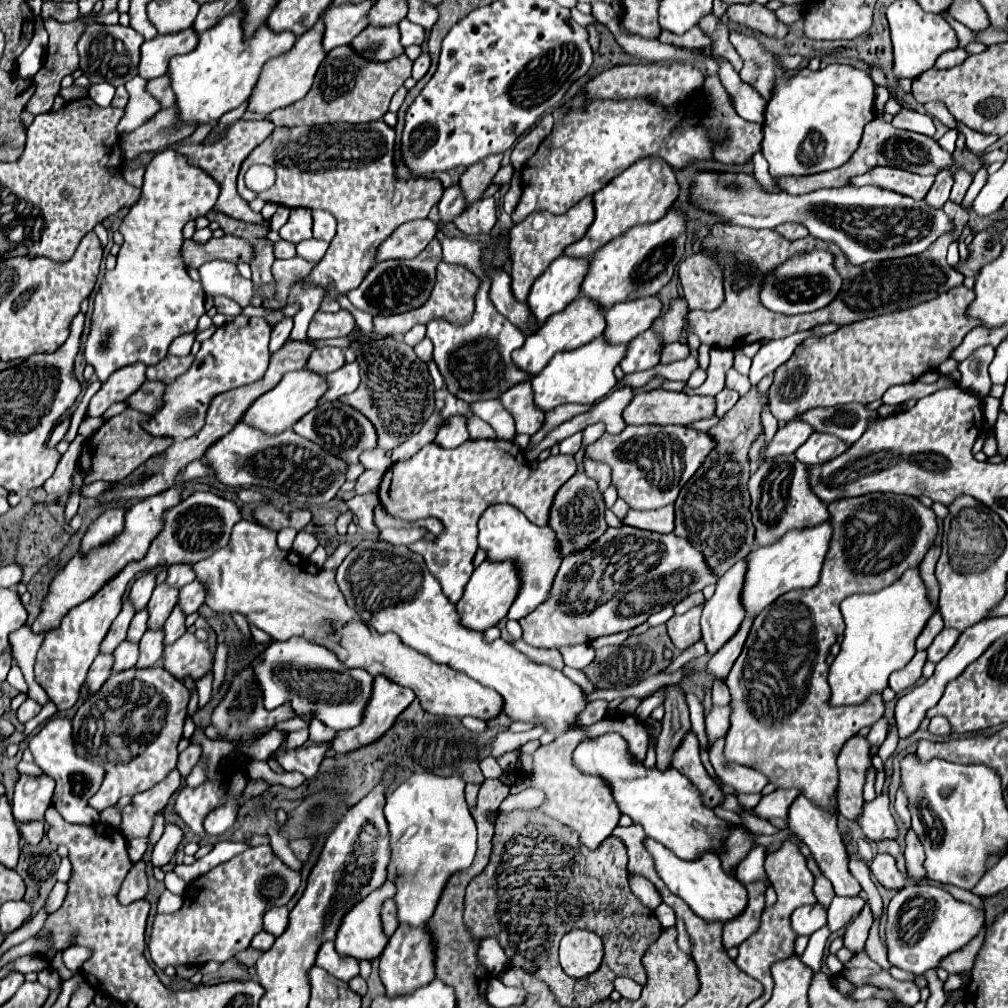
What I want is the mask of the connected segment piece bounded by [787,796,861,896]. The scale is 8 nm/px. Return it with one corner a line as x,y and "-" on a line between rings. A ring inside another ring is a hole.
799,796
793,802
793,806
789,808
787,822
789,822
789,828
809,846
819,870
831,880
835,894
837,896
859,896
861,886
851,876
851,872
847,868
849,858
847,858
847,852
845,852
845,846
843,846
843,838
837,832
837,812
825,812
823,808
817,810
817,806
811,800
807,800
805,796

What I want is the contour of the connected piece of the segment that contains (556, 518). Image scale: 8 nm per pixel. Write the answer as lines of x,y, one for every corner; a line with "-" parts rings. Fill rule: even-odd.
579,472
569,478
569,484
561,486
561,492
557,492
553,500
553,508
549,510
549,528
557,532
561,558
569,552
579,552
581,548
587,548
587,544
593,544
593,540
605,534
605,502
593,478

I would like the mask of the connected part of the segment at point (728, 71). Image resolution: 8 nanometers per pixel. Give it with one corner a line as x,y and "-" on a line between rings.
719,62
719,80
725,86
725,90
735,98
735,108
741,114
743,120
749,122
763,122
765,112
765,100
745,82
741,82
739,74
733,70
729,62

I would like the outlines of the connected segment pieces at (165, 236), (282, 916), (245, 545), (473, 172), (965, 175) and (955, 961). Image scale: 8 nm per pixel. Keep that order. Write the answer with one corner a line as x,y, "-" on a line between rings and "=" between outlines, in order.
173,150
161,152
147,164
147,172
143,176
143,196
129,210
119,228
125,242
117,254
117,266
105,274
101,288
95,296
95,312
85,346
85,358
87,364
95,368
95,374
101,382
105,382
117,368
123,368
127,364
143,362
151,366
161,362
167,356
169,344
177,336
189,334
197,328
199,318
205,314
205,292
199,282
191,280
191,276
187,274
187,266
181,258
181,244
185,242
183,226
189,220
205,216
217,202
217,196
219,186
213,182
213,178
201,172
201,168
189,166
187,158
179,156
=
275,906
265,914
265,930
273,936
281,936
289,926
289,910
287,906
=
241,520
233,532
231,540
225,548
213,552
213,556
201,560
195,564
197,578
207,586
207,606
215,612
241,612
251,624
267,632
273,640
289,640
291,636
303,636
311,642
325,644
329,650
333,650
339,660
349,668
365,668
371,676
387,676
399,686
411,688
415,696
419,698
421,706
429,714
441,714
441,716
453,716
453,718
481,718
491,720
503,710
503,700
497,692
491,688
485,688
477,684
473,678
469,678
463,672
455,672
453,668
445,664
435,664
429,660
429,656
421,656
421,652
401,644
401,640
393,634
379,634
375,628
369,628
353,608
347,606
345,596
337,588
335,582
335,570
317,568
313,562
307,560
305,570
305,558
295,552
283,552
277,548
275,542
277,534
265,530
263,526
255,522
=
497,154
497,156
487,156
485,160
479,160
479,164
473,164
469,166
463,174
461,174
461,188
465,192
465,198
467,198
467,204
475,202
475,200
481,200
481,194
483,198
492,197
496,191
500,189
500,185
491,184
491,178
493,174
497,174
497,170
501,168
501,158
503,154
=
958,168
955,172
953,190
951,190
951,202
961,204
971,182
973,182
973,176
963,168
=
986,925
983,927
983,932
971,942
967,944
963,950
959,952
953,952
949,954
943,962
941,962
941,968
945,968
949,974
961,974
961,972
971,972
971,966
975,962
975,956
977,956
977,950
981,948
983,944
983,936
985,936

